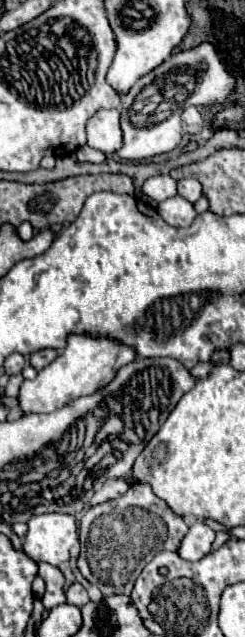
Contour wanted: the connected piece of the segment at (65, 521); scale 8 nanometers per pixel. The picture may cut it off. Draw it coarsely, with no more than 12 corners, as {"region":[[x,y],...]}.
{"region":[[35,515],[23,551],[55,567],[77,543],[73,515]]}

